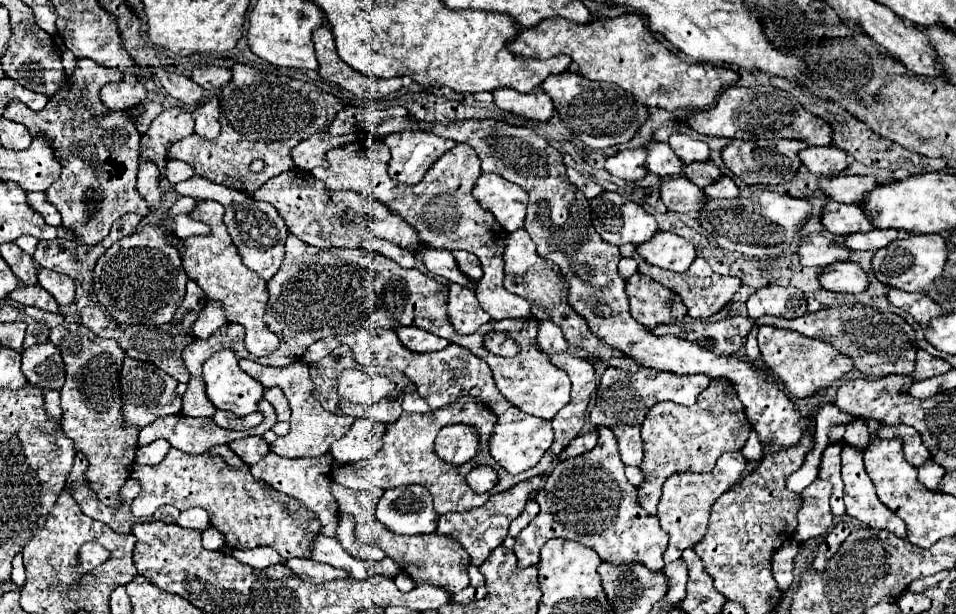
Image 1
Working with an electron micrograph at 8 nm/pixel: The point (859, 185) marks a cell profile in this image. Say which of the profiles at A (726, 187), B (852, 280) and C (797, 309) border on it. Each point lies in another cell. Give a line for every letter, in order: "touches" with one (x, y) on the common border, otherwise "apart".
A: apart
B: apart
C: apart

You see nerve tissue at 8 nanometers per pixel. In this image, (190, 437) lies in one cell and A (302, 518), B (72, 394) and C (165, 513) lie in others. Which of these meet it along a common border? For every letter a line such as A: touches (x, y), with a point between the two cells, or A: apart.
A: touches (201, 452)
B: touches (136, 438)
C: apart

